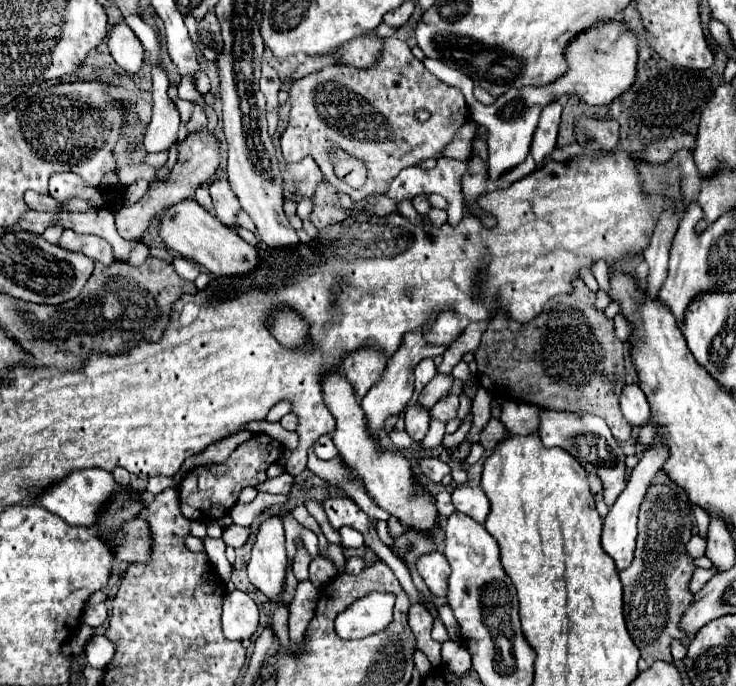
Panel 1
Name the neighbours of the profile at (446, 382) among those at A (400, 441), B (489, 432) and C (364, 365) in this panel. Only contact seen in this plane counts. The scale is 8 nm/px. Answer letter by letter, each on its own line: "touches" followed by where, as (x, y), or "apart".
A: apart
B: apart
C: apart

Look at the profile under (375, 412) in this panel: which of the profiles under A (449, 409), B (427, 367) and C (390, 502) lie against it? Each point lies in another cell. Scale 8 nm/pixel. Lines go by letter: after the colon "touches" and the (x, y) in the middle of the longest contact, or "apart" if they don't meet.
A: apart
B: touches (415, 367)
C: touches (365, 423)

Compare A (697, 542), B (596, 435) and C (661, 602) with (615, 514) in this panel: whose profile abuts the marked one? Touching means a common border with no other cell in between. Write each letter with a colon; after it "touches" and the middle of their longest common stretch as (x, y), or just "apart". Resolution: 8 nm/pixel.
A: apart
B: touches (622, 490)
C: touches (636, 530)

